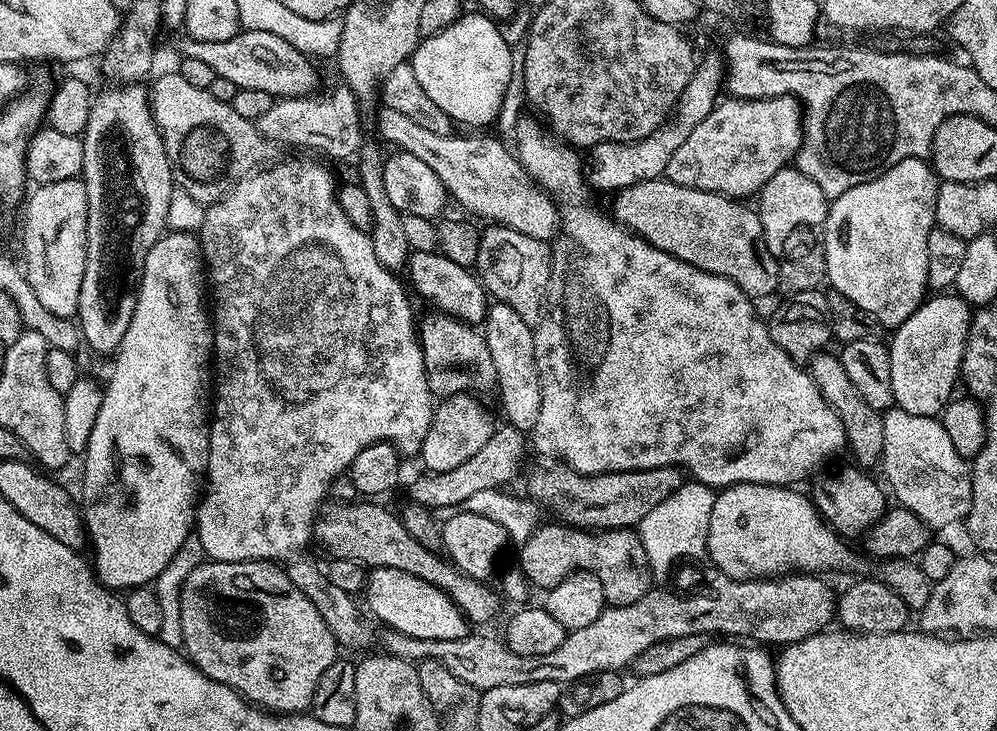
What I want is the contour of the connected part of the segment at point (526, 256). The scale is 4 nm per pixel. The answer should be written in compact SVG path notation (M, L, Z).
M489 223L480 233L478 258L475 271L493 301L514 306L522 322L537 325L546 307L550 274L552 273L552 250L547 240L526 238L518 230L504 224Z

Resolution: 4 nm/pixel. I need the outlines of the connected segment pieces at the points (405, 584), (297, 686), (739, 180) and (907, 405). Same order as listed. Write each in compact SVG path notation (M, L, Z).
M371 569L366 576L367 596L367 611L377 621L380 619L382 623L388 624L384 626L393 632L401 632L410 638L431 640L462 638L469 635L470 625L460 613L460 607L445 592L438 590L438 586L430 586L430 582L422 578L414 578L414 574L406 574L406 570Z
M208 560L200 563L185 580L181 588L181 638L183 651L189 660L202 670L214 682L222 682L233 688L239 696L243 696L250 704L257 705L273 714L304 714L312 707L312 699L318 690L318 682L322 682L322 674L330 670L330 666L338 659L338 645L330 626L318 614L318 606L294 586L287 571L279 563L270 560L243 560L242 562L222 562L221 560Z
M775 96L769 100L738 100L724 98L717 103L693 132L674 150L666 166L664 176L678 186L690 186L694 190L718 192L733 198L755 197L770 178L795 161L796 151L804 141L804 110L795 96Z
M936 294L932 297L925 299L918 310L914 310L914 314L910 314L910 318L891 333L888 353L895 407L907 414L939 417L949 400L953 399L956 384L958 388L961 379L960 367L964 361L968 323L972 321L973 309L959 294Z

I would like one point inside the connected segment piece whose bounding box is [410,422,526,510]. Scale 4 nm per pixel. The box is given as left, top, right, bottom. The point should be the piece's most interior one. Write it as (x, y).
(497, 462)

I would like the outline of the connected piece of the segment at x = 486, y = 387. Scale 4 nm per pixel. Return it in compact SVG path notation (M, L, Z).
M432 310L425 320L419 321L418 335L433 397L447 398L469 390L476 394L485 394L484 392L491 393L495 389L494 358L490 358L484 333L479 327L466 324L445 312Z

